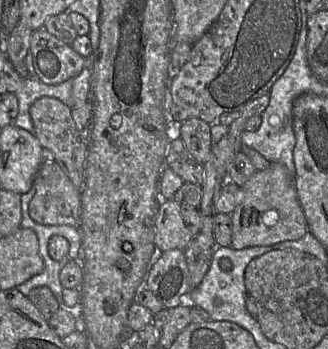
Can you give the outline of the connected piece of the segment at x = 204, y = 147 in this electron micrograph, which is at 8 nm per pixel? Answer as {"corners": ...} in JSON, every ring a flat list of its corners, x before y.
{"corners":[[191,118,179,126,181,140,195,160,204,165,212,154,211,125,199,118]]}

